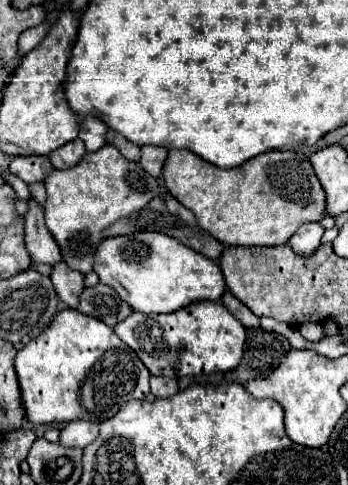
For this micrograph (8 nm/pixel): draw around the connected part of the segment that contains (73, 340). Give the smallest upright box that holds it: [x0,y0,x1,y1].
[16,309,150,425]

